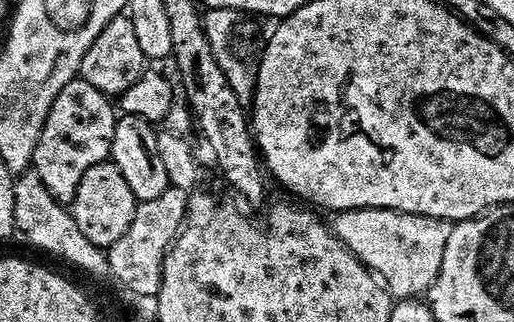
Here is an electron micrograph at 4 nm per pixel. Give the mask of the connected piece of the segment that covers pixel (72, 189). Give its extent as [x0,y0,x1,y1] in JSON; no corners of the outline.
[31,78,117,205]

